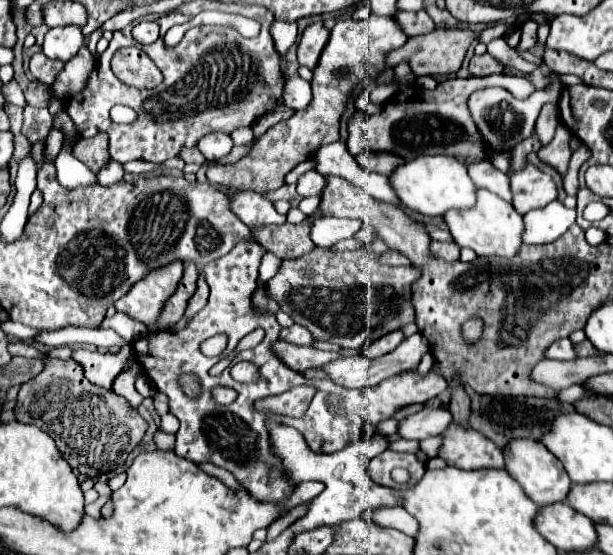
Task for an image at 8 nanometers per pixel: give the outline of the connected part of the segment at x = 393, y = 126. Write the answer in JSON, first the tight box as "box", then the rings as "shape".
{"box":[347,74,535,160],"shape":[[[495,74],[487,78],[447,78],[437,84],[435,90],[427,90],[419,84],[411,84],[387,100],[379,114],[369,116],[357,110],[347,122],[347,150],[357,156],[361,150],[371,148],[379,152],[393,152],[403,160],[411,160],[417,154],[449,154],[461,158],[483,160],[483,142],[477,134],[477,126],[467,112],[467,96],[479,88],[503,86],[519,99],[527,98],[535,88],[529,80],[509,74]]]}

